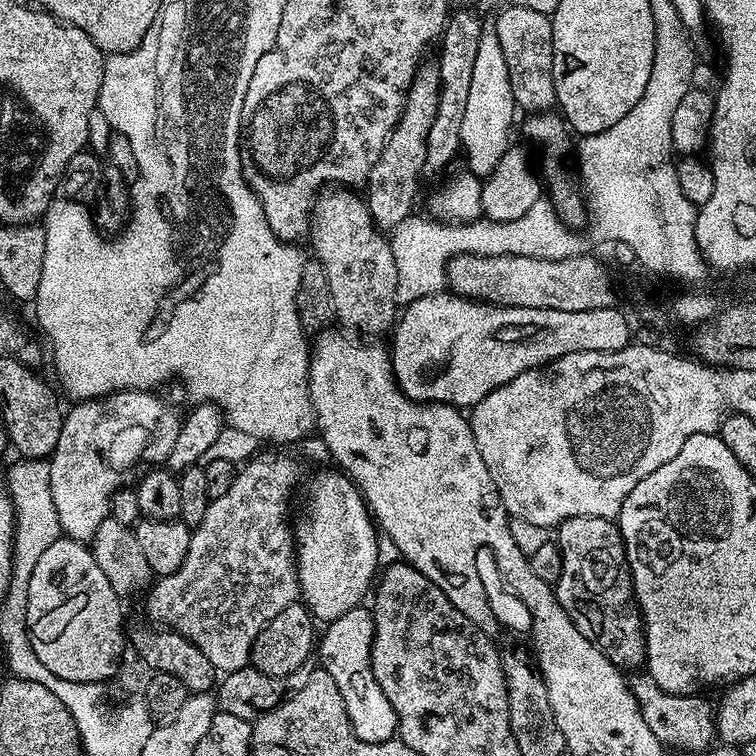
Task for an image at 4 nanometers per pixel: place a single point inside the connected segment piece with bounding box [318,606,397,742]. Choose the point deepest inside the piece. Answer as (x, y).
(345, 650)

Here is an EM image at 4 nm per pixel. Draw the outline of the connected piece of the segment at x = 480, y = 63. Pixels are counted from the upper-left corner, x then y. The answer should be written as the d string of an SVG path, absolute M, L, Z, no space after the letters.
M481 27L478 54L474 57L474 74L470 77L470 95L466 98L466 115L462 117L460 147L463 155L468 155L467 171L481 178L491 175L510 147L508 135L512 132L512 119L516 115L516 96L510 86L510 70L506 70L502 42L498 42L496 32L488 32Z

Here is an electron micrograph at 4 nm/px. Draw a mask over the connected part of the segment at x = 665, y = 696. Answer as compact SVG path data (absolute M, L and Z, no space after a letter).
M647 674L631 677L630 687L634 698L640 703L640 713L661 744L669 749L681 748L684 752L701 753L713 747L717 739L716 713L713 701L708 701L704 694L679 696L663 692L658 682L654 682L654 678Z

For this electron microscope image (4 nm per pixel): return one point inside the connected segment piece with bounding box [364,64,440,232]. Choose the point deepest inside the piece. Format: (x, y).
(390, 192)

